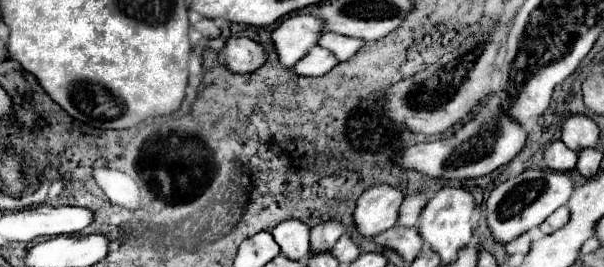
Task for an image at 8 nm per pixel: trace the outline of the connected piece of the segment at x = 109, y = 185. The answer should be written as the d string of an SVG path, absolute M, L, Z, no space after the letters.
M93 167L93 177L97 185L105 191L105 195L111 199L111 203L121 205L129 211L139 211L139 185L125 173L109 169L109 167Z

